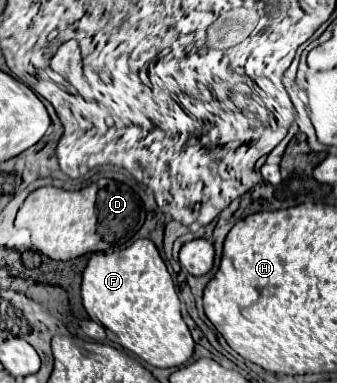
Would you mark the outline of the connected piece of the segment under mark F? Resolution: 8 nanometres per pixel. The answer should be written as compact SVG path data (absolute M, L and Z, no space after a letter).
M139 239L129 247L93 253L83 271L81 303L89 319L111 331L113 343L153 367L179 367L193 355L195 343L181 317L181 301L173 279L149 239Z

